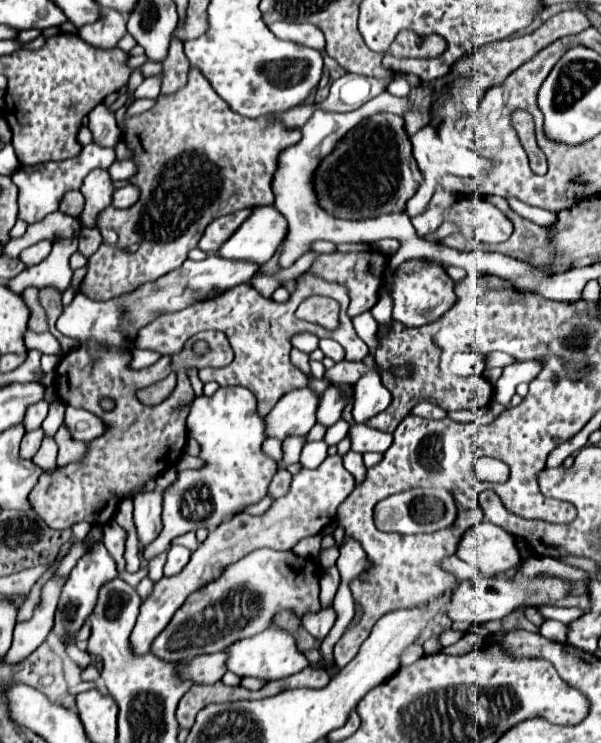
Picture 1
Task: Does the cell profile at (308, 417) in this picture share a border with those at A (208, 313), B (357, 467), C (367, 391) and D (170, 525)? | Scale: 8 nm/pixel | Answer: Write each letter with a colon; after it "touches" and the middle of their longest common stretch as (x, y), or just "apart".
A: touches (281, 397)
B: apart
C: apart
D: touches (264, 428)

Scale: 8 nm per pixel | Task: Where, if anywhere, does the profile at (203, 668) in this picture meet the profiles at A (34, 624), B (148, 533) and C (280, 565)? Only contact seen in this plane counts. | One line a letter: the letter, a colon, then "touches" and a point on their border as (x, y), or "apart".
A: apart
B: apart
C: touches (205, 653)

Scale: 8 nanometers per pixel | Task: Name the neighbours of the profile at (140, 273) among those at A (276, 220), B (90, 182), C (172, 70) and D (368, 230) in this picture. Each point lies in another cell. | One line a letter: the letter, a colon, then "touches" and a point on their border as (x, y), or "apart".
A: touches (262, 205)
B: touches (99, 215)
C: touches (180, 88)
D: touches (277, 165)

